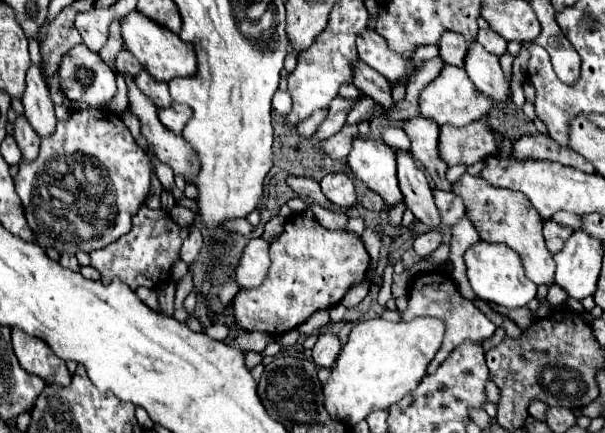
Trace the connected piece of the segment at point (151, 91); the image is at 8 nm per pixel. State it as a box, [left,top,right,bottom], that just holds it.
[135,69,173,107]

